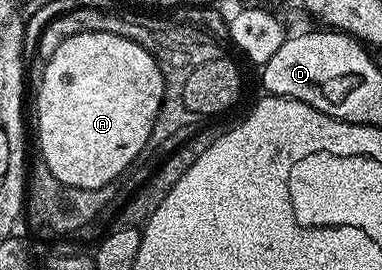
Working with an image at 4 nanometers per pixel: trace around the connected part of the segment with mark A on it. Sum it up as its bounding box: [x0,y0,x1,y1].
[38,33,164,192]

